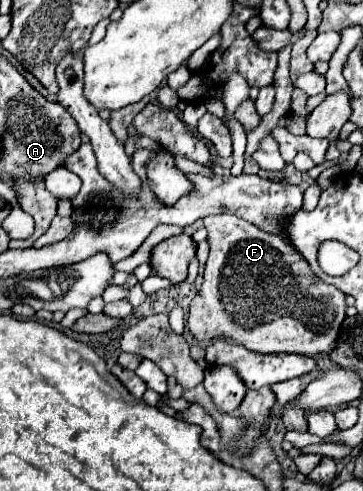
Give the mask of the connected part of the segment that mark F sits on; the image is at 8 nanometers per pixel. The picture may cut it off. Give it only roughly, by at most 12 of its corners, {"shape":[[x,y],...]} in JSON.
{"shape":[[204,217],[198,343],[328,353],[344,293],[284,237]]}

